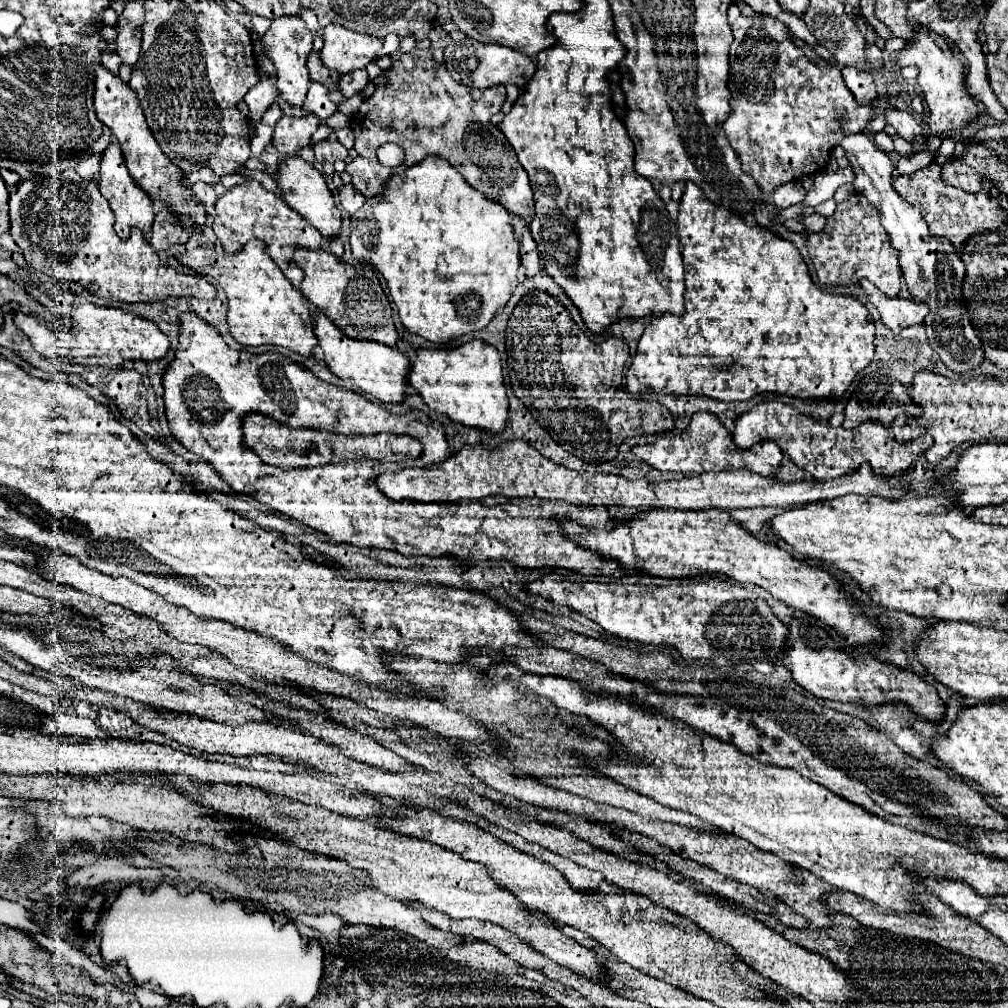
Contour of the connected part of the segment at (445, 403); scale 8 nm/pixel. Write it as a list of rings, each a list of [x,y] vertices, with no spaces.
[[[470,340],[460,346],[418,348],[416,360],[410,364],[408,382],[418,390],[424,402],[454,422],[480,430],[502,432],[508,418],[508,398],[502,378],[500,354],[482,340]]]

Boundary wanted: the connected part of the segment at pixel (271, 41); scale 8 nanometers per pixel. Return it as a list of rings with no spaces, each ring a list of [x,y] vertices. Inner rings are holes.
[[[280,16],[272,20],[272,26],[268,32],[262,36],[262,44],[266,50],[266,56],[272,60],[276,74],[278,74],[278,90],[282,98],[292,104],[292,106],[302,106],[306,92],[308,92],[308,68],[306,68],[306,58],[312,50],[312,34],[306,28],[306,22],[302,16]]]

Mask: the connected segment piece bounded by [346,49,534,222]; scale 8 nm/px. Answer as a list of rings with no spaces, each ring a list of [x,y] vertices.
[[[414,49],[410,54],[394,52],[392,66],[384,70],[382,76],[386,78],[386,84],[376,86],[374,94],[362,102],[364,114],[356,112],[350,118],[354,150],[358,154],[346,166],[346,172],[350,174],[356,190],[364,196],[378,194],[378,190],[382,190],[384,180],[380,180],[376,150],[386,142],[394,142],[406,150],[406,166],[414,166],[426,154],[442,156],[486,198],[498,200],[504,208],[522,216],[526,222],[532,220],[534,202],[528,174],[522,170],[512,148],[500,148],[500,130],[490,124],[490,116],[500,112],[506,100],[504,86],[490,86],[486,90],[462,86],[452,80],[444,64],[434,62],[426,49]]]

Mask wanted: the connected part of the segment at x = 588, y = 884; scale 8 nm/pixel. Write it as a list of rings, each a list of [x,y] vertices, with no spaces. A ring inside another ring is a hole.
[[[542,852],[540,856],[546,864],[550,864],[552,868],[556,868],[558,872],[564,874],[564,878],[570,882],[570,886],[574,886],[574,890],[596,890],[600,882],[604,882],[604,876],[600,872],[592,872],[588,868],[578,866],[572,860],[566,860],[554,852]]]

